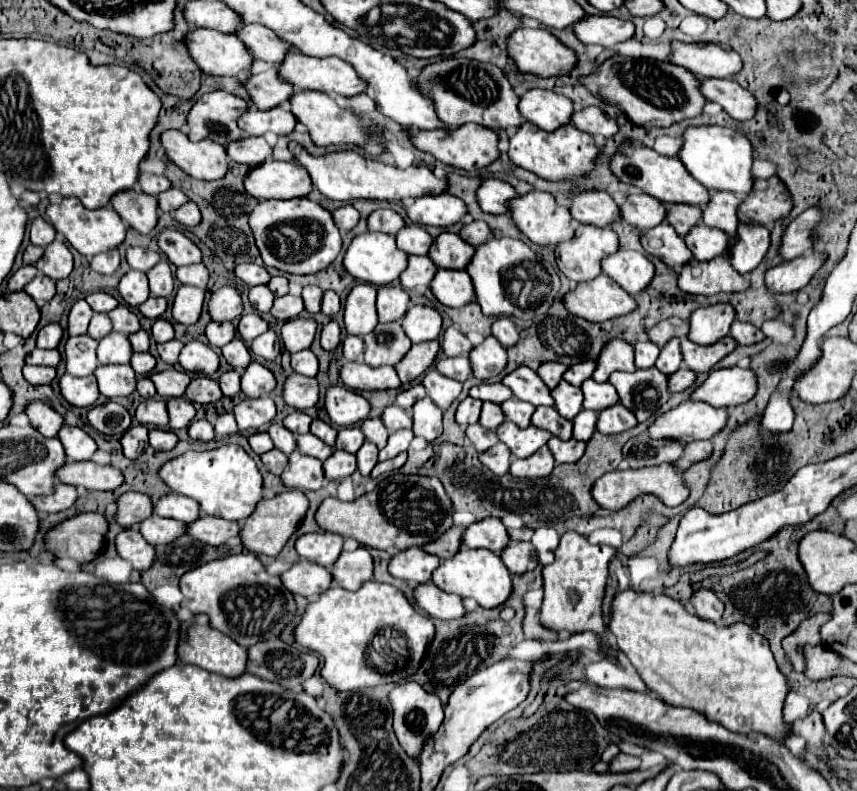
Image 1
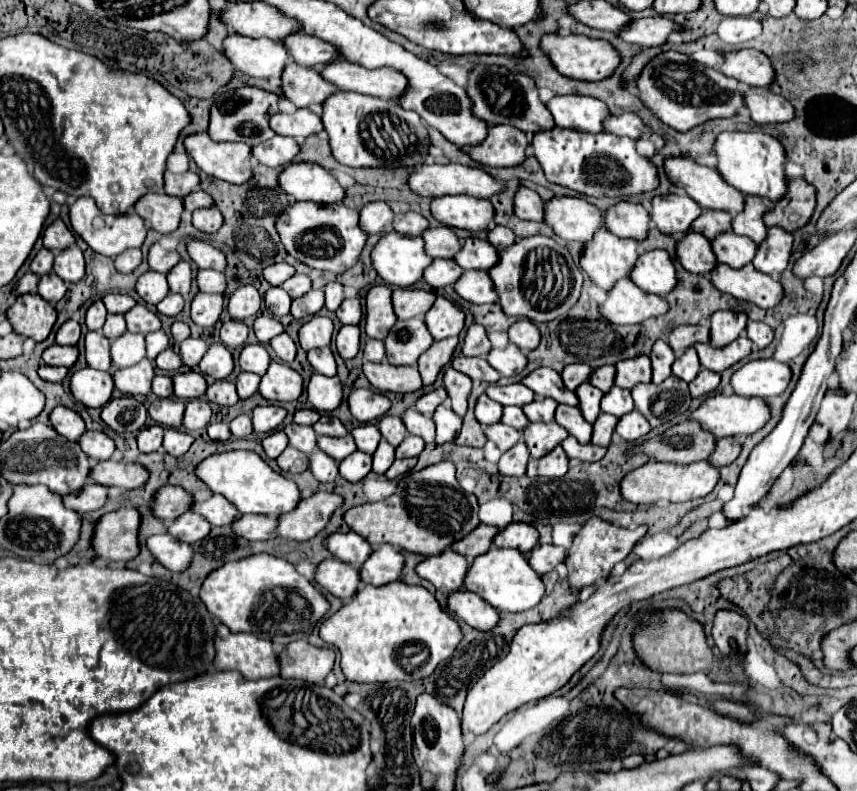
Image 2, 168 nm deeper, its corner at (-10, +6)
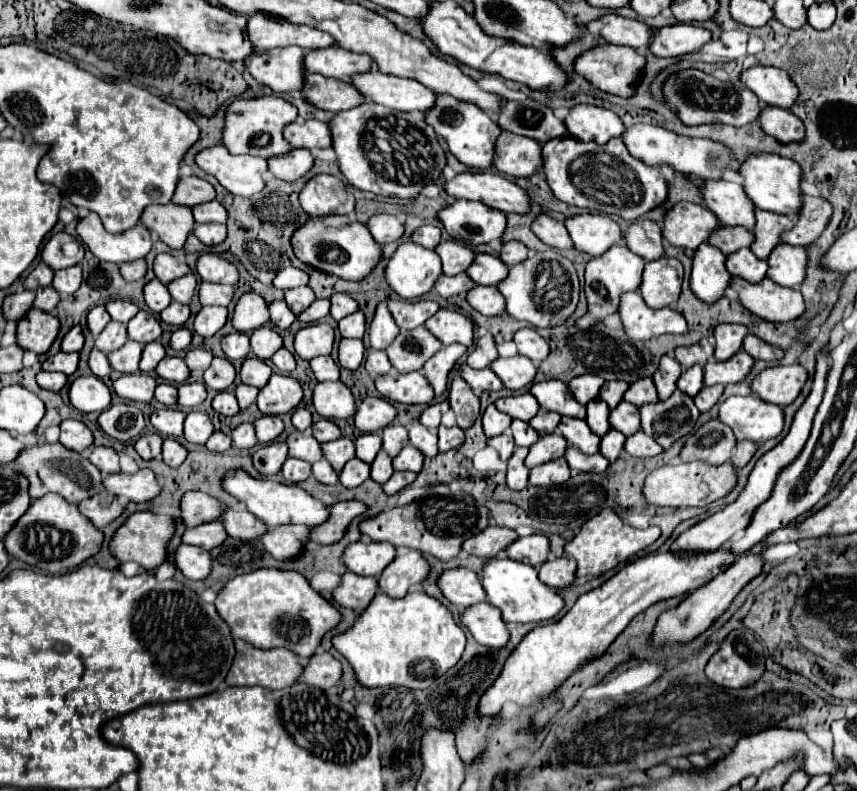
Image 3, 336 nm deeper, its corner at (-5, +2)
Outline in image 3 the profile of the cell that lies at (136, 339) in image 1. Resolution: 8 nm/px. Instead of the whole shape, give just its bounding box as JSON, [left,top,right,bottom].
[139,342,165,372]

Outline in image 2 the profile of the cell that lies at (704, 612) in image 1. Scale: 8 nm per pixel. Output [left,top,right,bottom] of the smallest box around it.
[712,610,748,656]

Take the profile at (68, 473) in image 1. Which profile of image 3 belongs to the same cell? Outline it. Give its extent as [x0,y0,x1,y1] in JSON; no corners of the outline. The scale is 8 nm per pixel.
[103,470,161,502]

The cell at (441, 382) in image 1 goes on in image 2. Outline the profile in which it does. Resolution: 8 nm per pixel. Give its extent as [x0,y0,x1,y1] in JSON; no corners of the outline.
[444,366,472,416]

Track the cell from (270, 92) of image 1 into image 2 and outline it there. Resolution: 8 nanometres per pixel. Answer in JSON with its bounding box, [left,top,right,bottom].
[280,54,336,108]

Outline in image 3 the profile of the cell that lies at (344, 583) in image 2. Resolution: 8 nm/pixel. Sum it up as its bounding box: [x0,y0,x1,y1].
[333,572,379,612]

